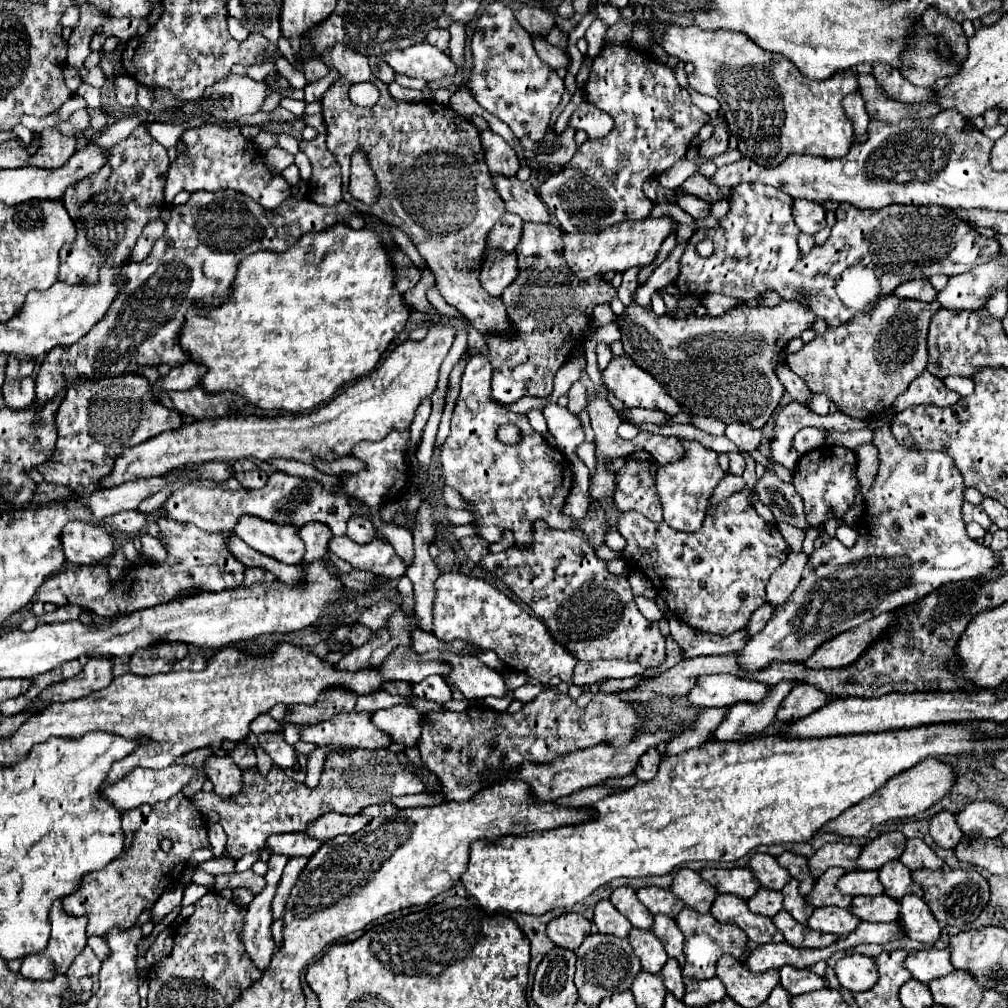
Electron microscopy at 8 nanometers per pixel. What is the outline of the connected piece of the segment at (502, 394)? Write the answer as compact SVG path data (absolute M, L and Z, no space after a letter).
M525 222L523 238L515 252L519 276L501 294L511 334L485 334L487 350L483 352L493 366L493 398L503 404L513 404L521 396L549 396L555 372L585 340L593 308L617 298L617 290L611 282L603 280L603 274L579 280L565 266L561 258L563 230L553 224Z

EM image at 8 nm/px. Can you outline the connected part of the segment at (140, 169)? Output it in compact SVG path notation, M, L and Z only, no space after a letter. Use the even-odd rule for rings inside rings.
M139 124L129 138L111 148L105 166L97 174L75 182L65 190L63 204L75 222L77 238L73 244L63 246L61 250L61 282L97 282L97 270L101 264L113 266L129 258L143 226L163 206L163 174L169 166L167 162L167 150L153 140L145 124ZM129 186L137 188L133 196L127 192ZM109 224L123 226L123 232L109 232Z

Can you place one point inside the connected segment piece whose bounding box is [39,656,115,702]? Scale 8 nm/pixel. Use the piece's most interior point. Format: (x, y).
(96, 675)

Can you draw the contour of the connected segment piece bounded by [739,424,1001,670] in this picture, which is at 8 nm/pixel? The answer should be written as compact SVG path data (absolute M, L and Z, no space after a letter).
M889 424L873 432L873 444L879 450L879 468L875 482L865 494L867 516L863 516L855 546L845 548L841 542L829 540L811 554L807 568L803 570L803 578L791 598L787 598L783 606L775 608L767 626L759 634L751 636L747 646L739 652L741 666L757 670L765 668L773 660L803 662L819 644L845 630L851 630L883 612L893 612L903 604L911 604L945 582L977 578L1001 564L993 548L971 540L965 532L962 518L965 486L955 462L947 454L901 446L893 438Z

